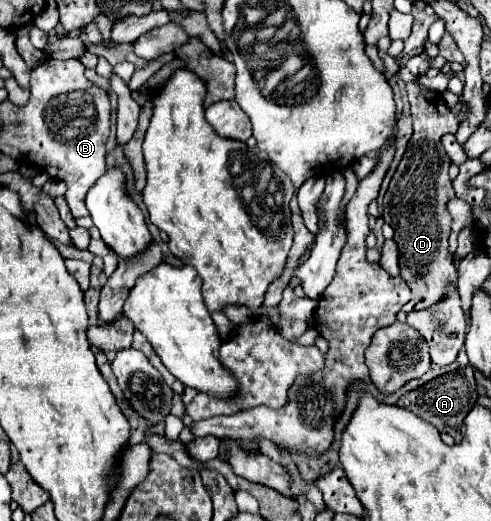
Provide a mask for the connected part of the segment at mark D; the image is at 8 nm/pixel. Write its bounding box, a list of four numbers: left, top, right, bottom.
[382,83,458,313]

